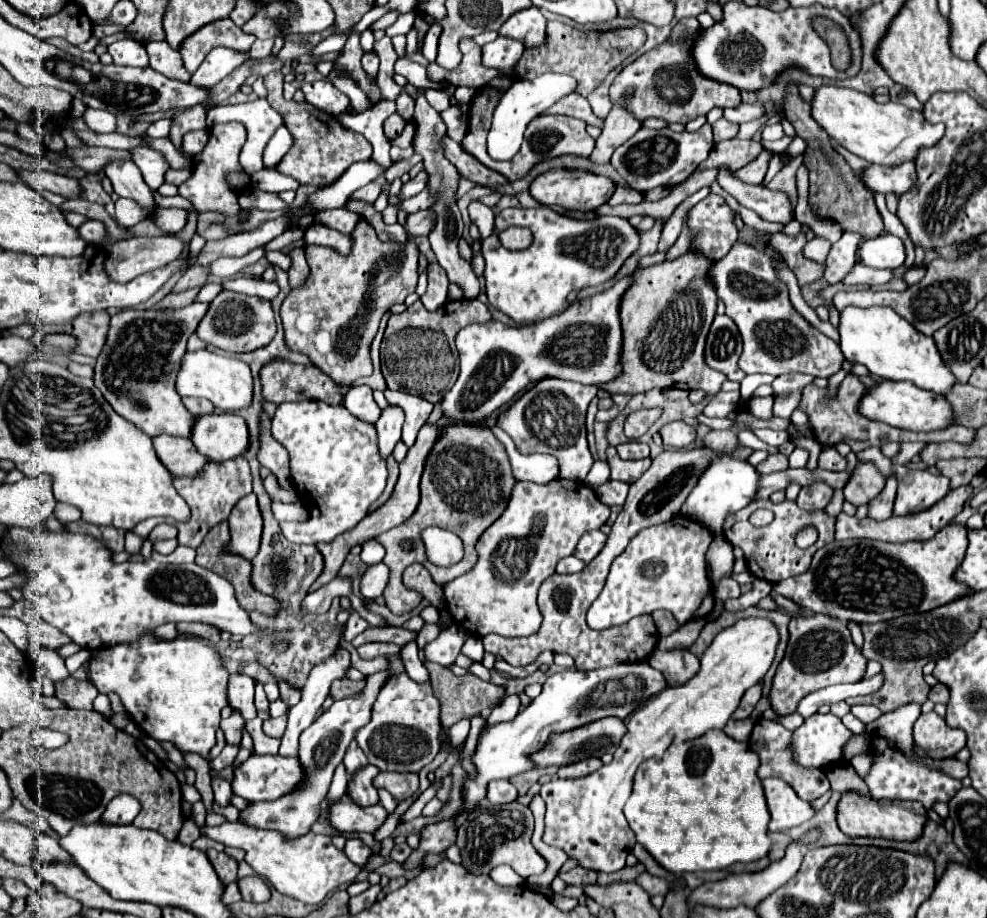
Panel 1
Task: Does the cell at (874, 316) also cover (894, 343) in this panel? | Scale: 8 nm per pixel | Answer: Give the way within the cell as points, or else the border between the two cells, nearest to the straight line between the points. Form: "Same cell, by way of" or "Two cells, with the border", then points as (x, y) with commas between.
Same cell, by way of (884, 331)

